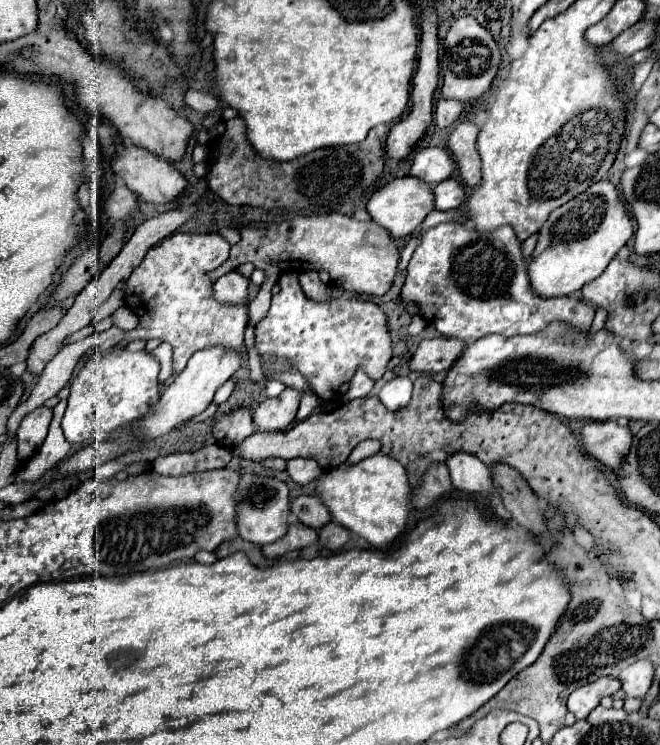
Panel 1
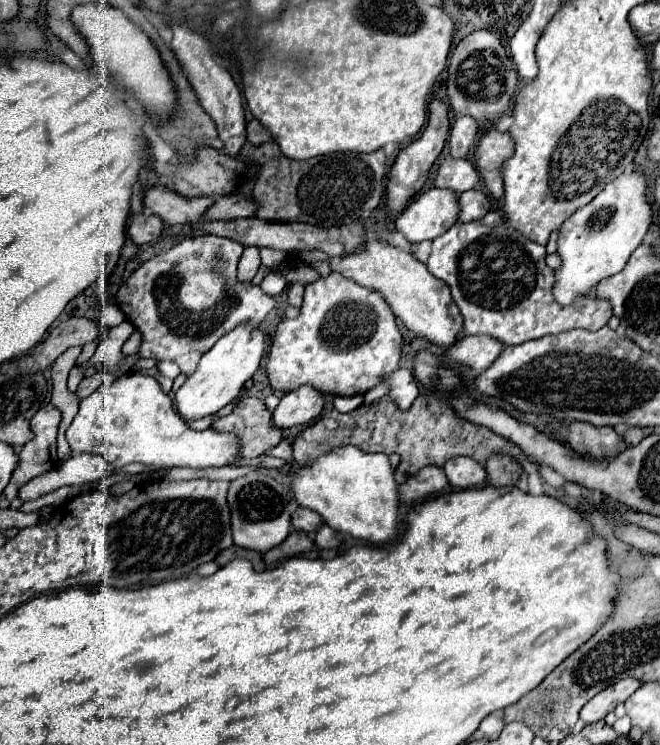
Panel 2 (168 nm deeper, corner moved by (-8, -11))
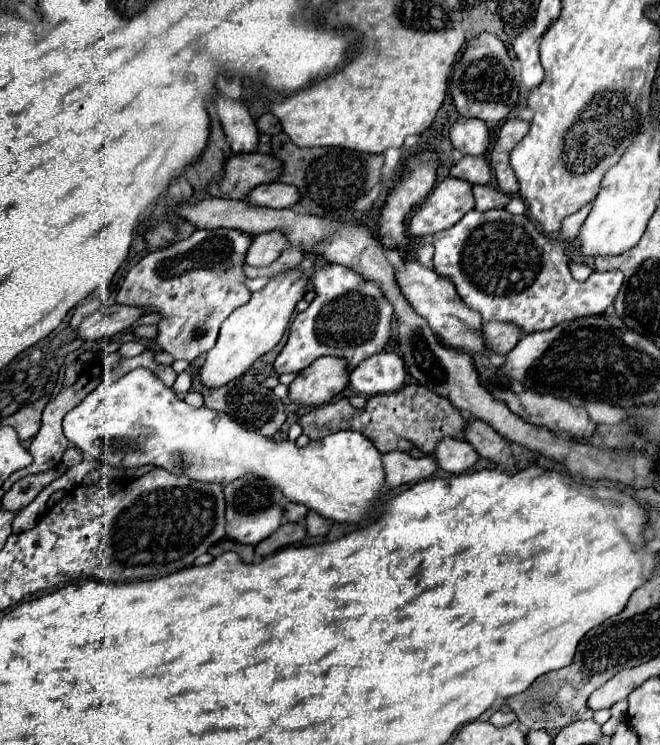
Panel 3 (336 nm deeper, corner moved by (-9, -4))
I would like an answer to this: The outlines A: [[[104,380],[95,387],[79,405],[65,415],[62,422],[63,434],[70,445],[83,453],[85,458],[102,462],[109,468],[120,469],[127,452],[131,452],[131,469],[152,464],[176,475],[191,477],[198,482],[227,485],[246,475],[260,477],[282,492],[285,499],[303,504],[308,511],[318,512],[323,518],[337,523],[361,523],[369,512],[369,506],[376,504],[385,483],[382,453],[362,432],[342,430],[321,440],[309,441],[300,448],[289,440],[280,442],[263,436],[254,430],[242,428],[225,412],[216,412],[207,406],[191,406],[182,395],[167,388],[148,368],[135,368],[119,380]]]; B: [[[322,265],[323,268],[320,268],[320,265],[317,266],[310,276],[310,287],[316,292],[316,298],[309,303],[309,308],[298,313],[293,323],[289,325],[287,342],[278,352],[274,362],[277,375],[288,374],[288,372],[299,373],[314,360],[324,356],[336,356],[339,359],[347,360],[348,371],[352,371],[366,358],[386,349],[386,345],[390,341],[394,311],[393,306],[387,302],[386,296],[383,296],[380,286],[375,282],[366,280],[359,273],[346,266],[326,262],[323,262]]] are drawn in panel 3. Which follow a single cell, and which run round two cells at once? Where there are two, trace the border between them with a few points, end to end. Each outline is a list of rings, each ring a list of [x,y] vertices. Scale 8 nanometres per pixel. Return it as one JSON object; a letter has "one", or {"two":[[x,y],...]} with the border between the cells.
{"A":"one","B":"one"}

